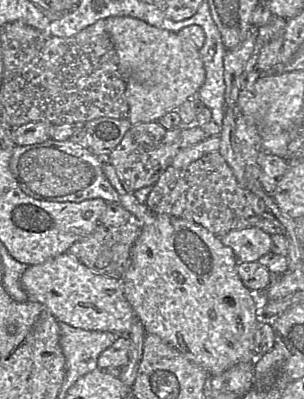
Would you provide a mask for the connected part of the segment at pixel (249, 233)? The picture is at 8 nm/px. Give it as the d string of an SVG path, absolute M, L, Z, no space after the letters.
M255 226L232 230L221 236L220 240L234 251L239 262L258 262L261 257L271 253L272 236Z

